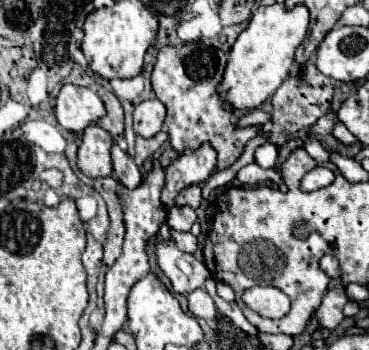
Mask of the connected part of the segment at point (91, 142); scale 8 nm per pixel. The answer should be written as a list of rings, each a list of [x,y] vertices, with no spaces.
[[[98,125],[84,129],[82,143],[78,147],[78,167],[86,177],[108,177],[112,173],[110,147],[114,139]]]

